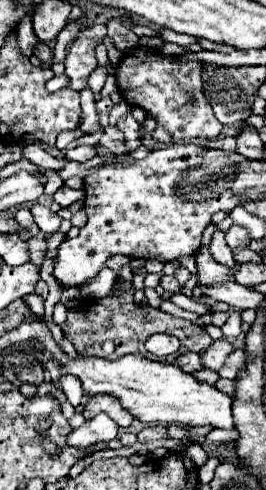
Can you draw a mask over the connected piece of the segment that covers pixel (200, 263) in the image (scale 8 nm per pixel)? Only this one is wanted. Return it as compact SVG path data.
M211 224L205 232L203 232L203 242L201 242L201 248L199 252L195 254L195 262L197 262L197 276L199 276L199 282L205 284L205 286L213 286L213 284L219 284L219 282L227 282L227 274L229 274L229 268L215 262L215 258L211 256L209 252L209 244L211 244L211 238L213 238L213 232L215 232L215 226Z

